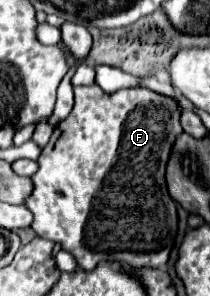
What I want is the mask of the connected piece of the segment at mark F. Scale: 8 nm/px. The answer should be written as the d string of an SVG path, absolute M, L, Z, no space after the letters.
M92 84L92 86L80 86L74 88L74 108L70 112L70 116L60 122L54 128L54 134L50 138L50 142L44 146L40 158L38 158L38 172L32 176L34 182L34 190L32 194L24 200L24 206L32 212L34 220L30 224L30 228L44 240L52 240L56 244L60 244L62 250L70 252L76 262L78 268L82 270L92 270L96 268L100 262L118 262L122 266L134 266L134 268L142 268L142 266L150 266L150 268L162 268L168 262L174 238L176 238L176 228L178 228L178 214L176 214L176 204L172 202L168 190L166 190L166 180L164 180L164 170L166 170L166 162L170 156L170 148L176 140L176 136L182 132L180 126L180 108L176 104L176 100L172 98L164 98L148 88L122 88L116 90L112 94L104 92L100 86Z

